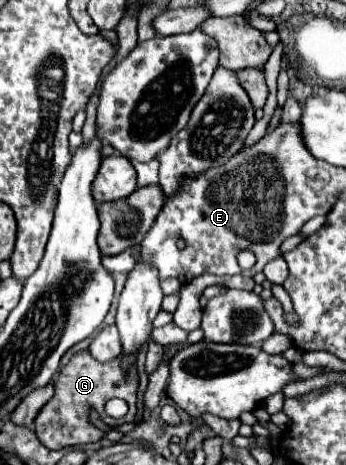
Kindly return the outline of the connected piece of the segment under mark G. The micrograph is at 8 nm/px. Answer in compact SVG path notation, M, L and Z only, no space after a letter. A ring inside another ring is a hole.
M79 351L73 355L73 359L61 369L59 379L55 381L55 395L53 399L39 411L37 419L35 419L35 435L39 437L39 441L47 447L47 449L65 449L65 447L73 447L73 445L85 445L85 443L95 443L99 441L105 431L97 429L91 421L89 421L89 409L97 409L99 417L103 423L107 425L123 425L123 423L131 423L137 415L137 387L139 387L139 379L137 379L137 369L133 367L127 375L123 375L121 369L121 357L107 361L107 363L99 363L93 361L93 357L89 357L89 351ZM113 397L125 399L129 405L129 411L123 419L111 419L105 413L105 403Z

